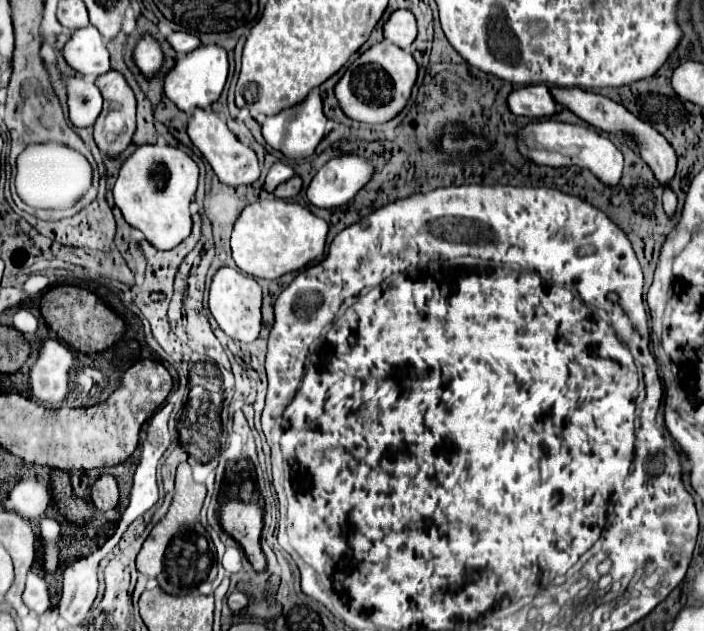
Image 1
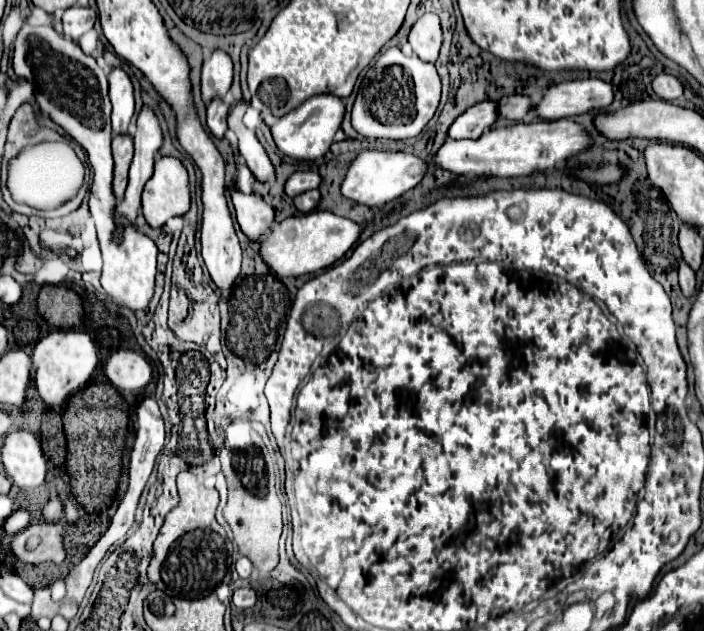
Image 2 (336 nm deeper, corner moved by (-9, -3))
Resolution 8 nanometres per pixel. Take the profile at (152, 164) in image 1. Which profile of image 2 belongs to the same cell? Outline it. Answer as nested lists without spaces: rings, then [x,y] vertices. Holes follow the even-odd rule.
[[[174,156],[154,162],[154,176],[142,192],[142,214],[152,228],[162,228],[170,218],[190,210],[190,180],[186,166]]]

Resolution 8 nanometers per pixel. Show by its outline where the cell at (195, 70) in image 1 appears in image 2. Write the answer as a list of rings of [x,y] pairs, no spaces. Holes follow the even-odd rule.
[[[214,98],[210,104],[208,104],[208,128],[210,132],[216,136],[216,138],[222,138],[228,130],[228,124],[226,124],[226,118],[228,118],[228,110],[230,110],[230,104],[226,104],[224,100],[220,98]]]

